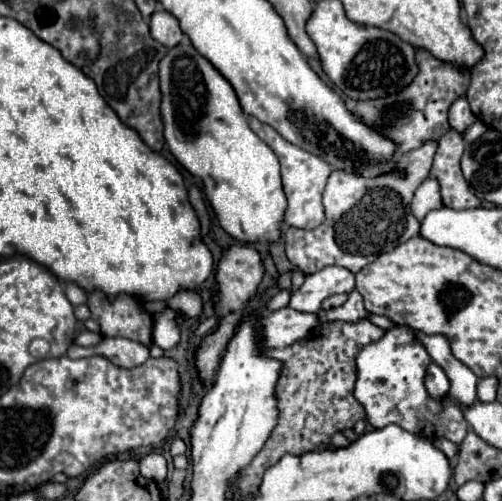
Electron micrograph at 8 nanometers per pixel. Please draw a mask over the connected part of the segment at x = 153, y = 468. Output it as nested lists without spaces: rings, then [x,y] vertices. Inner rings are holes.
[[[150,453],[142,457],[140,467],[142,467],[142,475],[149,480],[154,479],[155,482],[161,482],[166,479],[166,459],[158,453]]]

